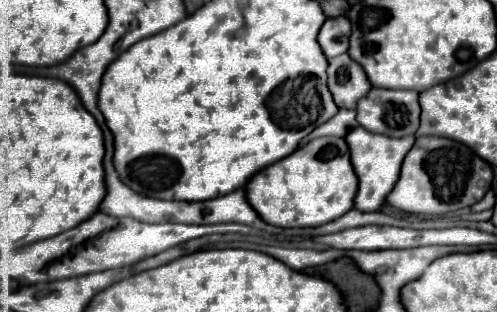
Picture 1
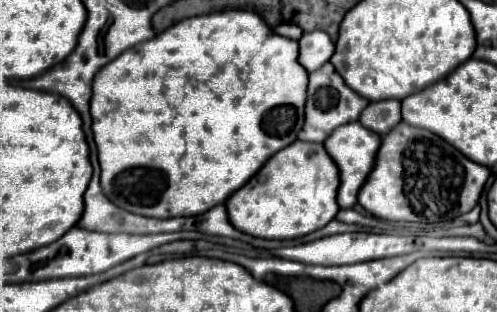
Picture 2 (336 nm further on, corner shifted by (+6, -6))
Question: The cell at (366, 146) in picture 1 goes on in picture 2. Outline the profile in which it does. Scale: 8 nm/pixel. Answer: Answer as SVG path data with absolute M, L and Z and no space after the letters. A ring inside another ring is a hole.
M352 122L334 130L326 140L324 148L340 168L340 190L338 190L338 204L340 208L352 208L358 202L358 190L364 186L370 170L374 170L376 152L380 148L382 138L372 130L366 130L360 122Z

